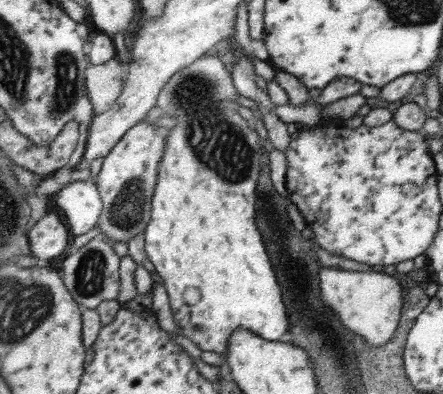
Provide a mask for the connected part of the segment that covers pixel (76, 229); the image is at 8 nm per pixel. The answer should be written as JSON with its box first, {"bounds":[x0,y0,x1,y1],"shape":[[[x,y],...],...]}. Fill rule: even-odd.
{"bounds":[51,178,105,236],"shape":[[[94,178],[70,180],[51,195],[55,204],[63,209],[75,236],[86,234],[98,225],[105,204]]]}

